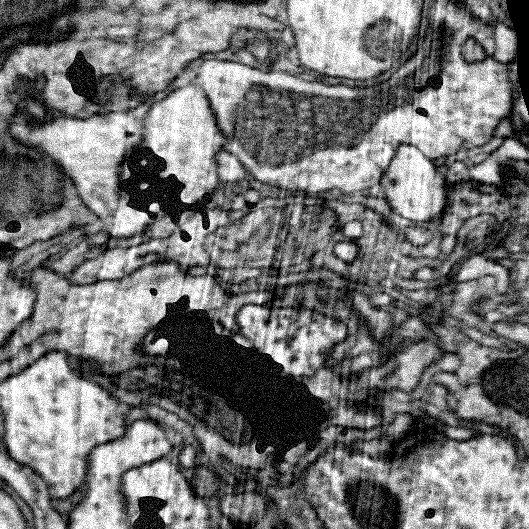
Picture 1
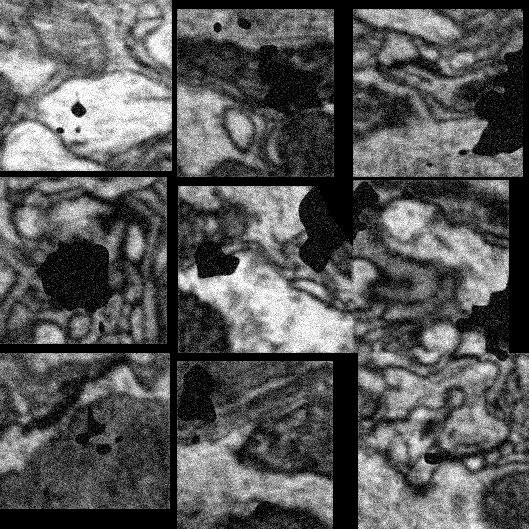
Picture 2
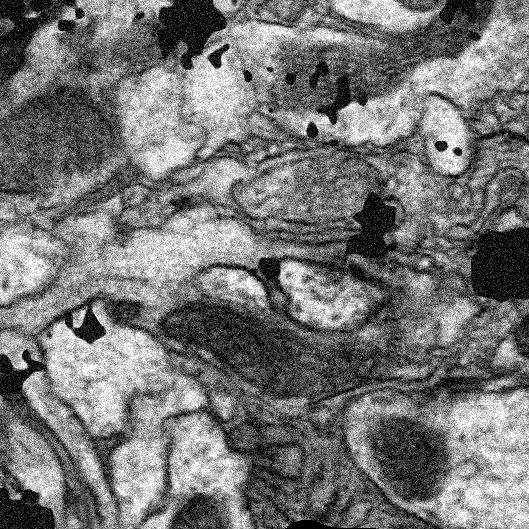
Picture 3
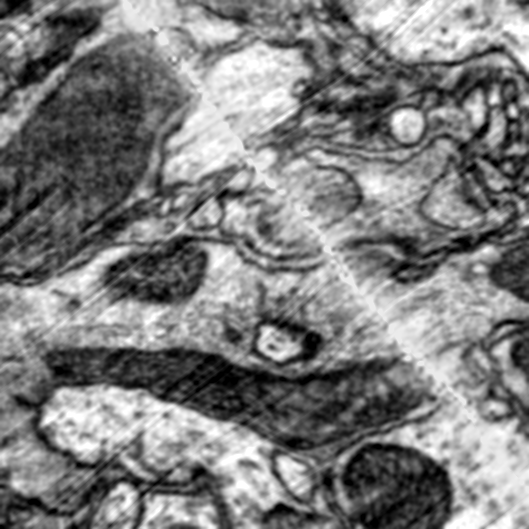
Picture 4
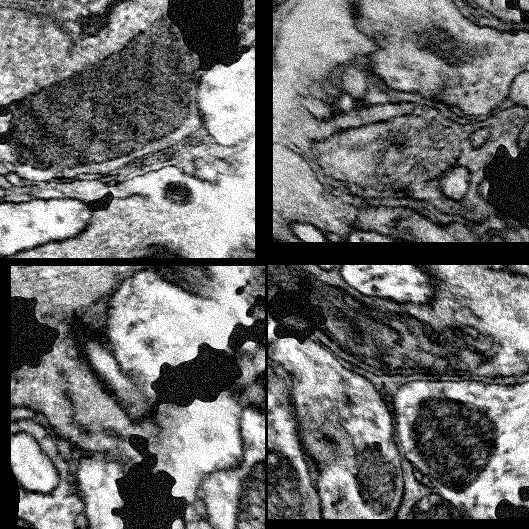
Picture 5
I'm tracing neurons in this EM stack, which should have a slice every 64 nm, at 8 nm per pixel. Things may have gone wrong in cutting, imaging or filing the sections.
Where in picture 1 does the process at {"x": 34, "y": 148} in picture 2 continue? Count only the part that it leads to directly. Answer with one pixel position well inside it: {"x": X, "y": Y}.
{"x": 90, "y": 149}

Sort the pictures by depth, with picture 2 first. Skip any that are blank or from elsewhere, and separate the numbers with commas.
2, 4, 5, 3, 1

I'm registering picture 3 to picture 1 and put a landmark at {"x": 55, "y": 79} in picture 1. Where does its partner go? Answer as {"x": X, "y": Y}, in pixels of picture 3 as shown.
{"x": 106, "y": 25}

